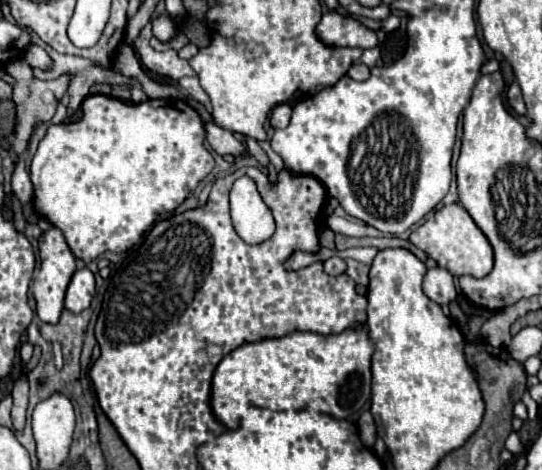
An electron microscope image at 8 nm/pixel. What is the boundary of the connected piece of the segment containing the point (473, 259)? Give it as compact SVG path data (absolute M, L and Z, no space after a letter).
M458 203L446 205L438 213L434 213L426 223L422 223L410 235L410 243L414 243L428 257L432 257L440 267L448 269L456 277L470 275L482 279L492 271L492 261L494 261L492 247L484 237L484 233L478 229L478 225L472 221L472 217L466 213L466 209Z

